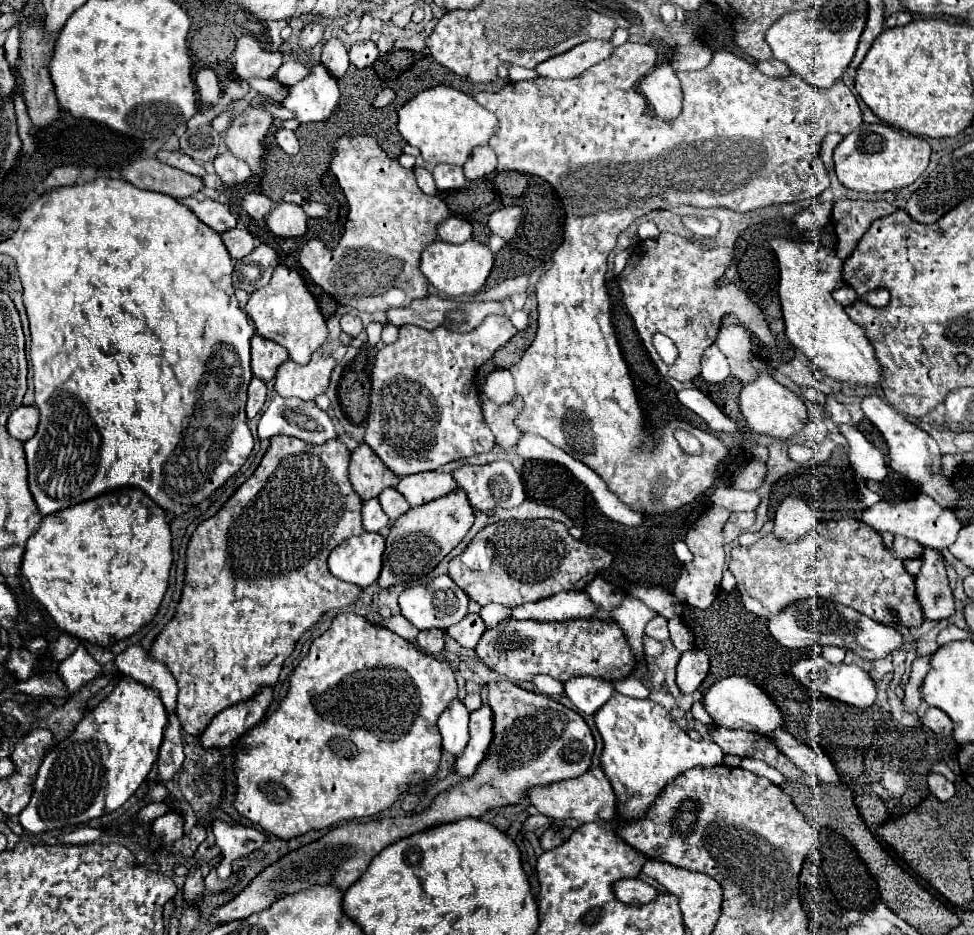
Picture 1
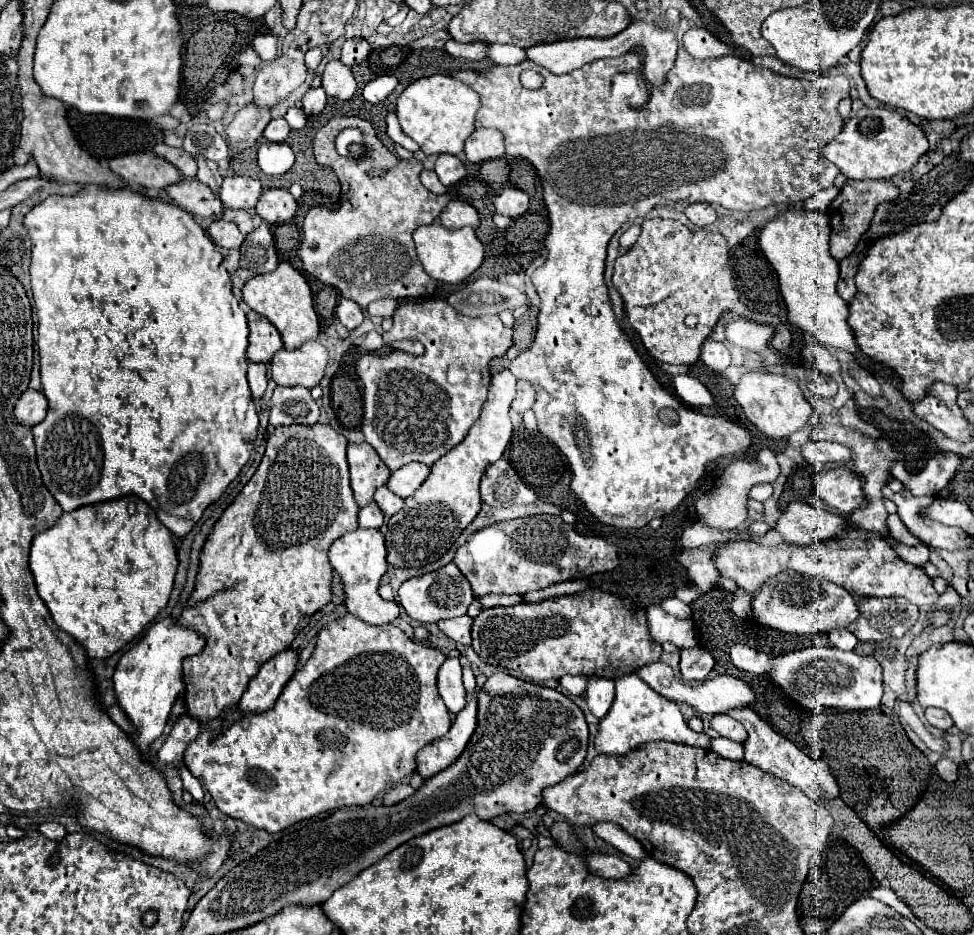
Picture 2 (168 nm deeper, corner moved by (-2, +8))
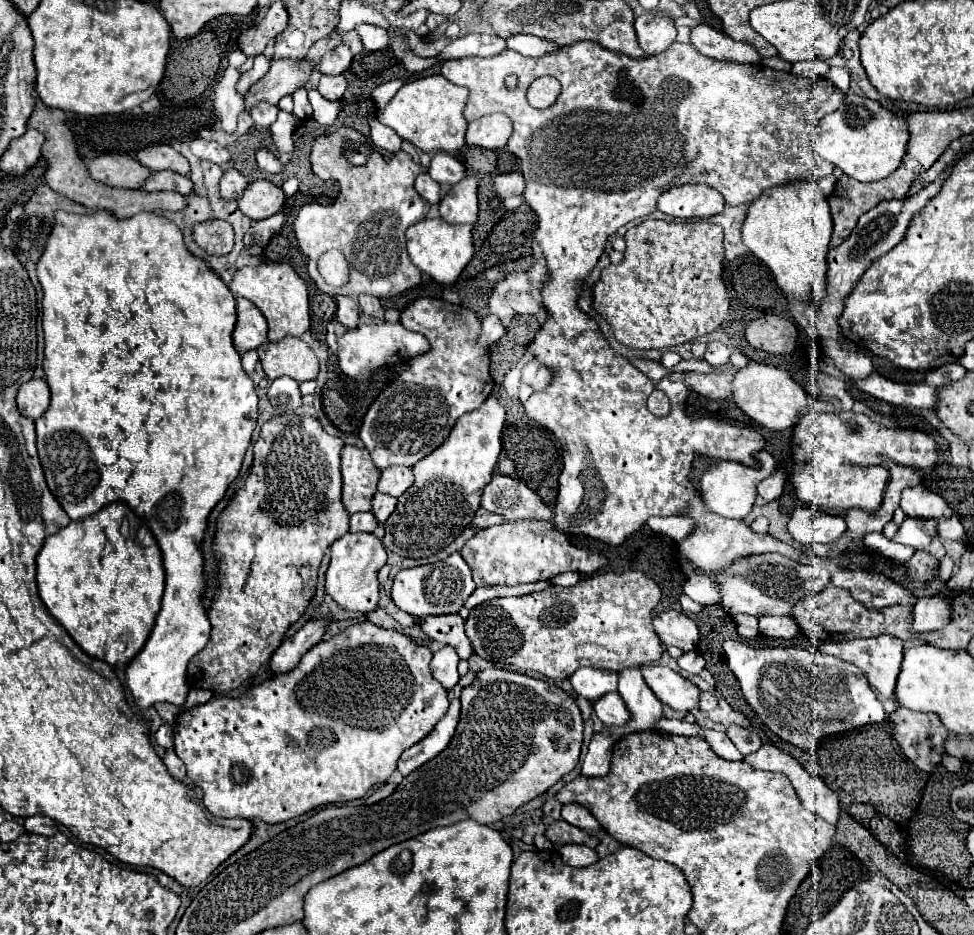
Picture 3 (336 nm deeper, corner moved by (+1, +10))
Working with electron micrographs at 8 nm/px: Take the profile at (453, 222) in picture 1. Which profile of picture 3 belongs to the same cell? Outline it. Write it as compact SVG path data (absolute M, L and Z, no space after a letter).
M468 176L454 184L440 200L440 216L448 224L474 224L478 218L478 178Z

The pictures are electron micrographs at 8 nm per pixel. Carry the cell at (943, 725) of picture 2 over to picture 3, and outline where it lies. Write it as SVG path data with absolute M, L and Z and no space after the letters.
M900 706L888 716L888 720L902 754L906 754L906 758L910 758L922 772L934 772L946 752L944 742L950 734L940 718L936 714L912 712Z

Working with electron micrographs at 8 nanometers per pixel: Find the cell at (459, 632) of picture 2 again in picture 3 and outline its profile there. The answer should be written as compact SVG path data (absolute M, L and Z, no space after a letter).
M458 614L420 618L420 628L430 640L454 646L462 660L468 660L474 652L468 636L464 634L464 620Z

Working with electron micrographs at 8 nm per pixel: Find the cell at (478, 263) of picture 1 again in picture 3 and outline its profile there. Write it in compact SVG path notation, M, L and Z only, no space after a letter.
M424 218L406 230L406 250L414 266L430 274L438 284L450 286L474 256L472 224L448 224L442 218Z

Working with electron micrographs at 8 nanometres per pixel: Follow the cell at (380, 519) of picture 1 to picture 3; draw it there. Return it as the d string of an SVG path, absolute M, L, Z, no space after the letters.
M358 512L350 516L350 532L374 532L378 526L372 512Z

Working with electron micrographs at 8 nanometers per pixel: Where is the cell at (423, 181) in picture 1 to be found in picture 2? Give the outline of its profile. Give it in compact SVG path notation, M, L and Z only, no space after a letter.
M423 170L421 172L421 182L427 190L431 190L433 194L445 194L447 188L437 180L437 174L433 170Z

